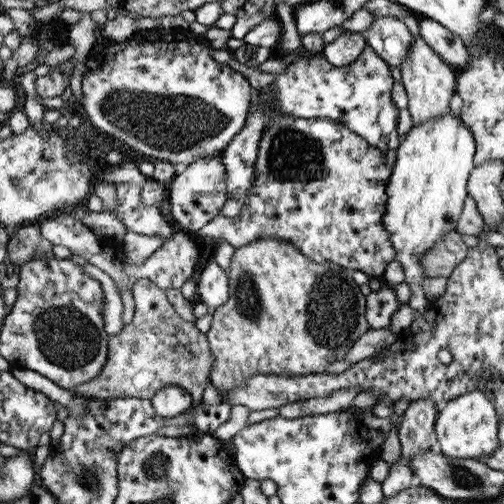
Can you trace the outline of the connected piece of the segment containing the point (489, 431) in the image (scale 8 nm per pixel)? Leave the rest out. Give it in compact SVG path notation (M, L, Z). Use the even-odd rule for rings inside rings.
M476 390L450 399L442 410L437 412L435 421L436 435L440 442L442 454L451 458L479 460L499 448L499 420L496 407L484 391Z

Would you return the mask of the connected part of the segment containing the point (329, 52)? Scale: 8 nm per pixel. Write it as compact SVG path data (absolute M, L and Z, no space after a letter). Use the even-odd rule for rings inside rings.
M344 32L323 48L324 58L334 67L345 67L354 62L367 46L363 33Z

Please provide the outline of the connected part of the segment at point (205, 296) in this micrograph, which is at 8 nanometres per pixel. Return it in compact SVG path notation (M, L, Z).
M216 261L207 264L200 274L196 288L198 300L211 310L216 310L228 300L230 294L226 270L219 267Z

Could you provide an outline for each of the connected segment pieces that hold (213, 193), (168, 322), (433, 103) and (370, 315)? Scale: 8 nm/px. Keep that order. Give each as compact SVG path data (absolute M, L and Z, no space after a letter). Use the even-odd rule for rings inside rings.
M221 153L200 158L187 165L186 170L174 176L168 183L168 199L172 206L171 214L174 222L185 232L196 233L207 226L214 217L222 215L221 209L228 199L226 178L228 173Z
M142 278L132 286L135 310L132 322L124 325L118 335L109 339L107 361L94 379L71 388L76 394L90 399L108 399L118 397L138 397L151 399L158 390L166 385L184 387L192 395L192 406L202 403L202 394L208 384L209 373L213 364L211 348L206 335L196 328L195 323L186 322L170 303L166 293L156 284Z
M422 35L412 38L412 45L410 45L408 55L402 61L400 69L401 82L404 84L408 96L406 107L408 107L412 116L412 127L420 125L424 121L428 121L428 119L448 113L450 99L455 93L458 71L452 69L446 61L442 61L442 57L434 51L432 45L426 43L426 39Z
M383 284L378 291L367 296L366 320L370 329L390 328L392 314L402 306L403 302L396 297L392 287Z

